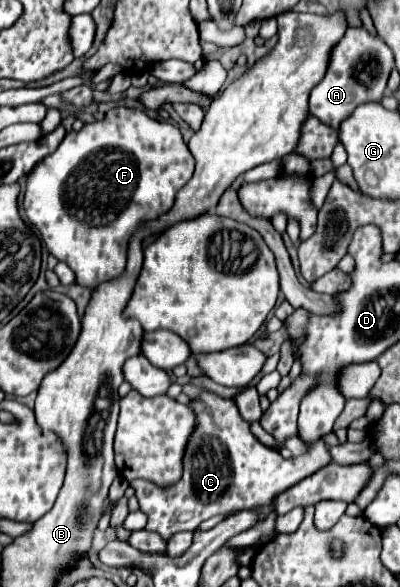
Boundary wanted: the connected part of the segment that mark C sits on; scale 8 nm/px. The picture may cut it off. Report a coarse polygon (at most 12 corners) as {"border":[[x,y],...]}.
{"border":[[203,391],[183,475],[131,481],[149,531],[195,531],[271,505],[333,461],[315,441],[283,459],[233,399]]}

